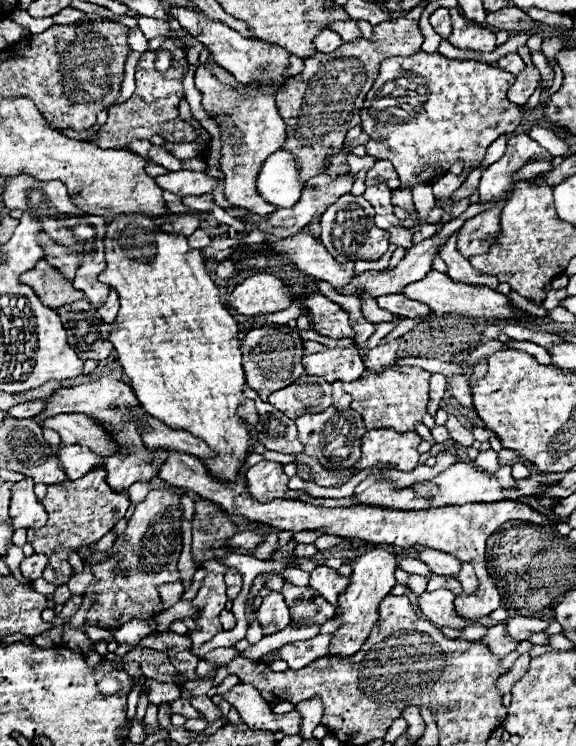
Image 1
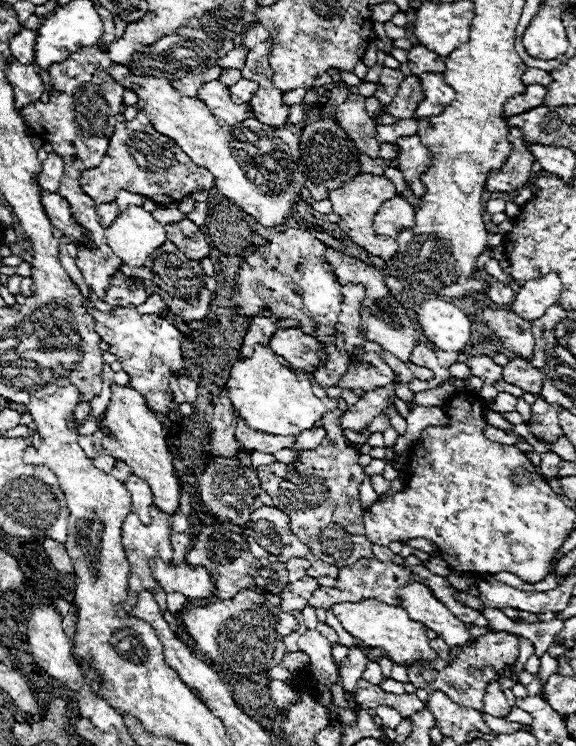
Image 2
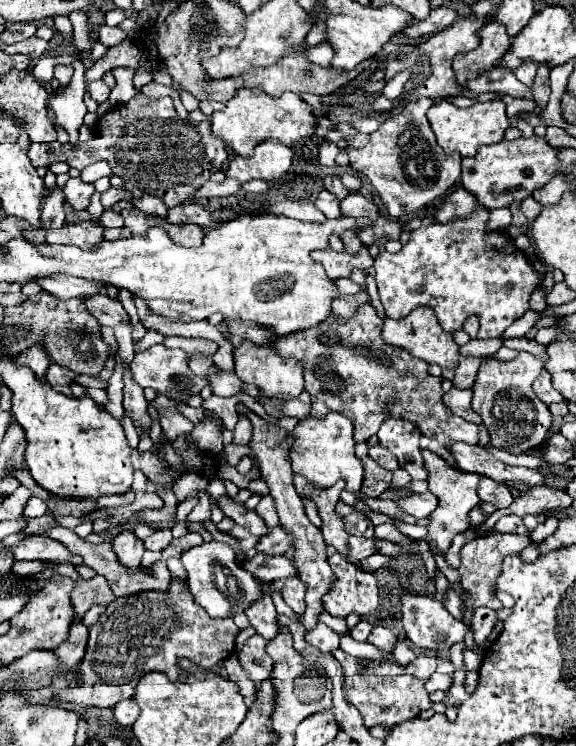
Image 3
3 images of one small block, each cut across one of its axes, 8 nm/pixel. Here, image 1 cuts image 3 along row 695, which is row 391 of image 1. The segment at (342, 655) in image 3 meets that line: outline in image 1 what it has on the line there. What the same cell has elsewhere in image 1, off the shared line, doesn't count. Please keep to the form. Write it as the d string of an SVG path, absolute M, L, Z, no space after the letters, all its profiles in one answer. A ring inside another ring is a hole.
M406 366L398 370L384 370L380 374L372 374L366 370L358 380L342 382L342 388L352 396L350 408L364 418L368 430L394 428L396 432L410 432L414 430L414 424L422 420L422 414L430 400L428 380L430 380L428 372L414 366Z

